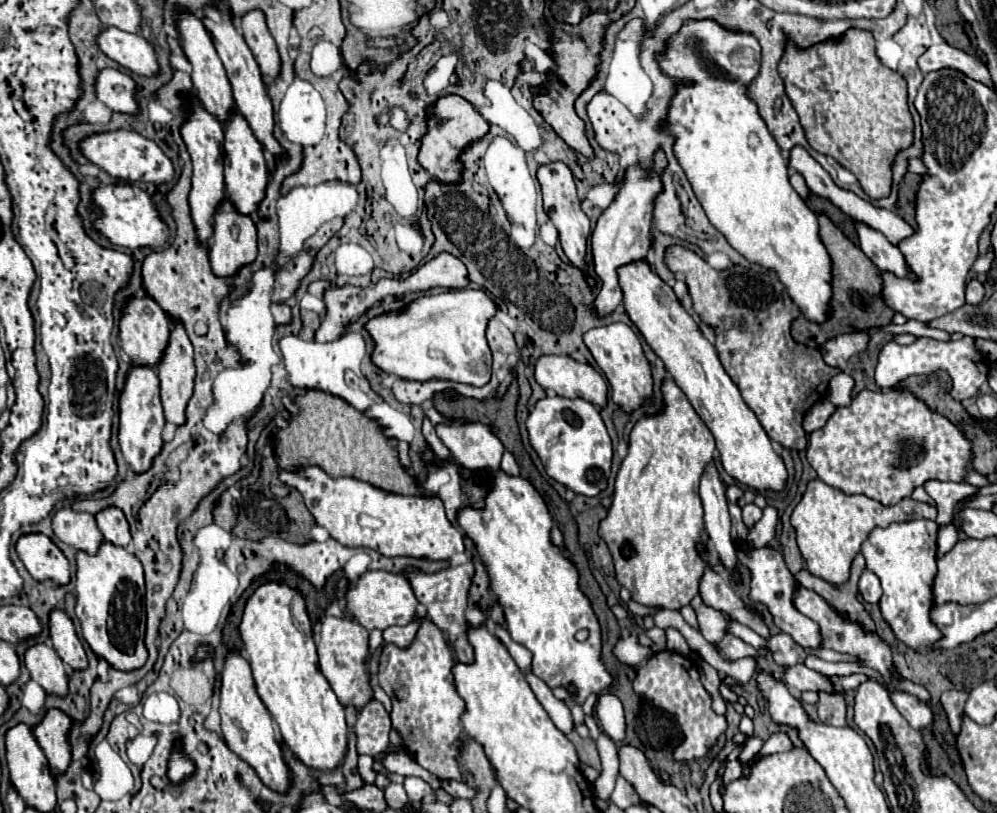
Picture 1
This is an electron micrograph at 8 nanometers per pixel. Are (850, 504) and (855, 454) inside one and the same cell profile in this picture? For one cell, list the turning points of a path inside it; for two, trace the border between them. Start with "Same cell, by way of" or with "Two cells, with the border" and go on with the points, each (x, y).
Two cells, with the border (818, 478), (827, 483), (827, 485), (840, 489), (843, 493), (866, 495), (886, 506), (896, 505), (901, 499), (910, 497)

